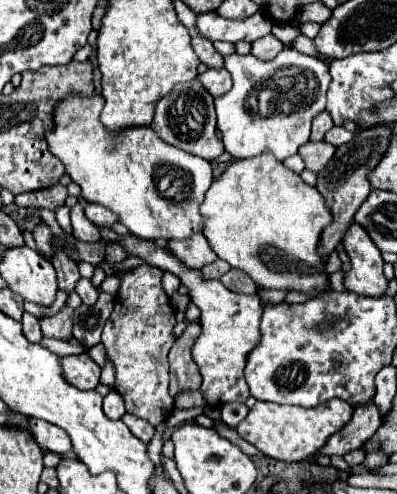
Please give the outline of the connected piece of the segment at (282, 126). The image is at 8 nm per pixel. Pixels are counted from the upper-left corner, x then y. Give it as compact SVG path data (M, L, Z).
M283 48L273 60L257 60L253 54L231 54L223 58L223 68L233 76L233 88L215 98L217 130L221 132L225 152L229 152L233 158L251 158L271 150L277 160L297 154L297 148L309 140L311 120L315 114L325 110L325 96L331 82L329 66L323 60L297 52L295 48Z

